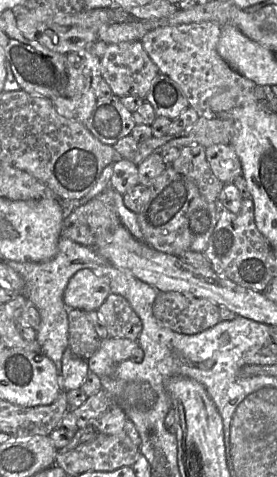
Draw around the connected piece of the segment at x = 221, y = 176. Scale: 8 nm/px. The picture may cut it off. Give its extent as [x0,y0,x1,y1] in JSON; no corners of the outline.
[205,144,243,184]

